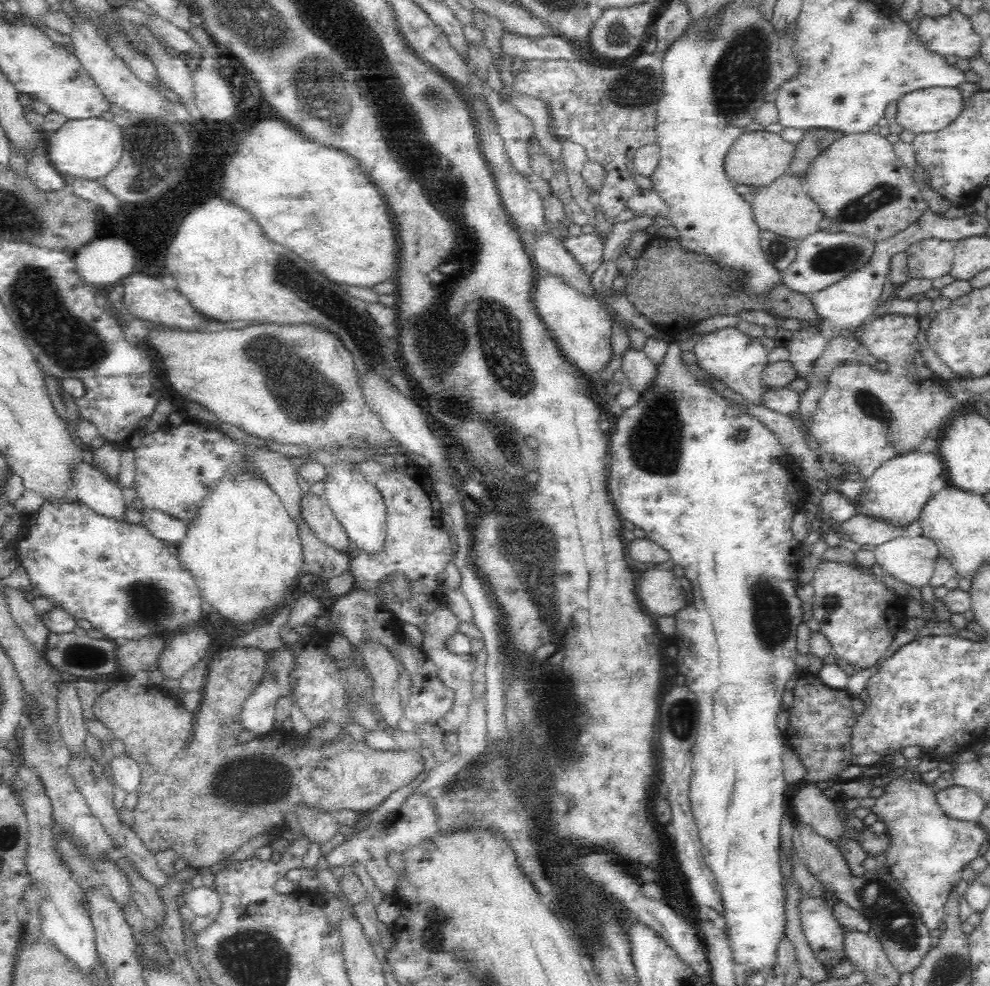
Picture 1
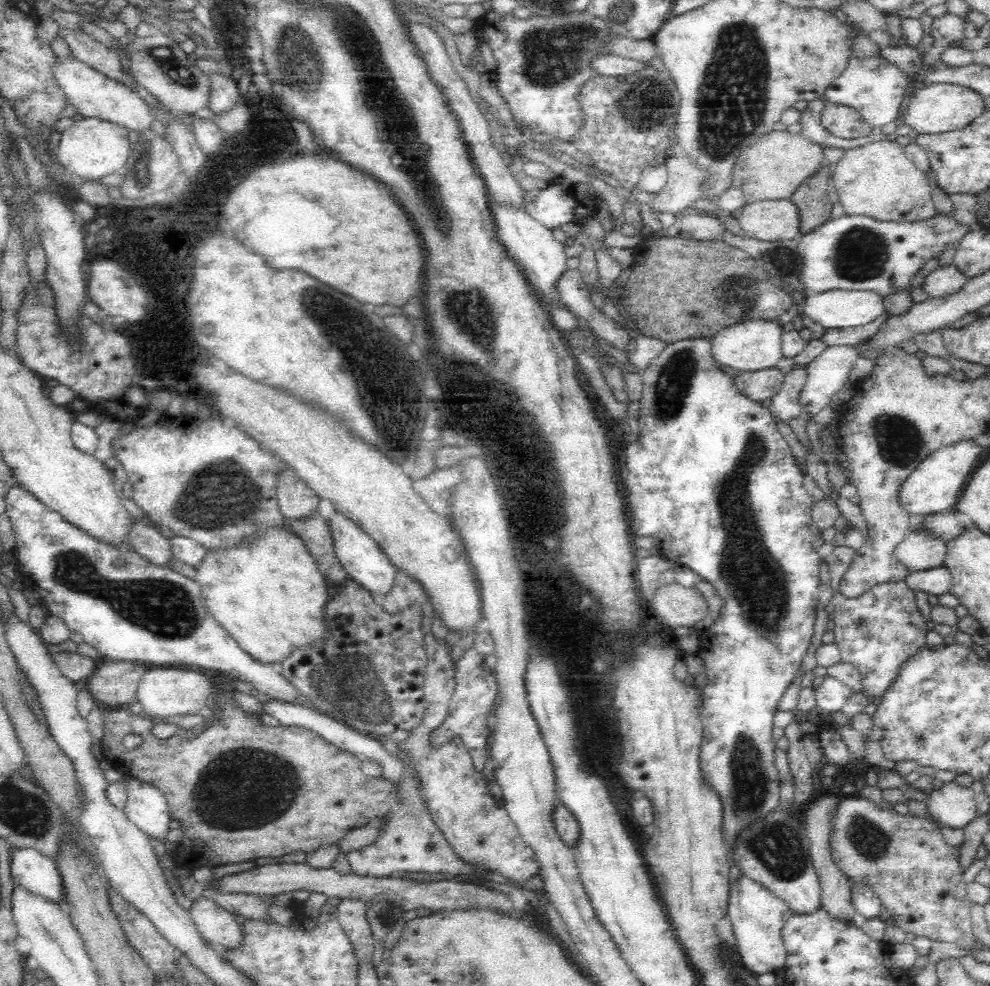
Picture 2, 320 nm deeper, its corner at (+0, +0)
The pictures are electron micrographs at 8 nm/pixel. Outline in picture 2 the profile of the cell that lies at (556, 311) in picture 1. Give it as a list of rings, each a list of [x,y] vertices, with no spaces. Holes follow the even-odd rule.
[[[490,202],[490,210],[496,221],[499,241],[505,246],[508,256],[521,267],[529,287],[547,311],[550,322],[562,333],[573,332],[572,330],[578,326],[579,316],[564,303],[563,298],[560,297],[558,285],[558,278],[568,270],[566,266],[568,256],[566,256],[562,242],[554,238],[552,229],[530,218],[524,206],[504,208]]]

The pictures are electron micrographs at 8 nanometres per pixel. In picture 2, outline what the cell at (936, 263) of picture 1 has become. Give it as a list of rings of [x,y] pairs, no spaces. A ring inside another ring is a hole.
[[[952,263],[948,266],[938,265],[931,270],[921,282],[921,289],[930,297],[941,297],[956,292],[969,278]]]

